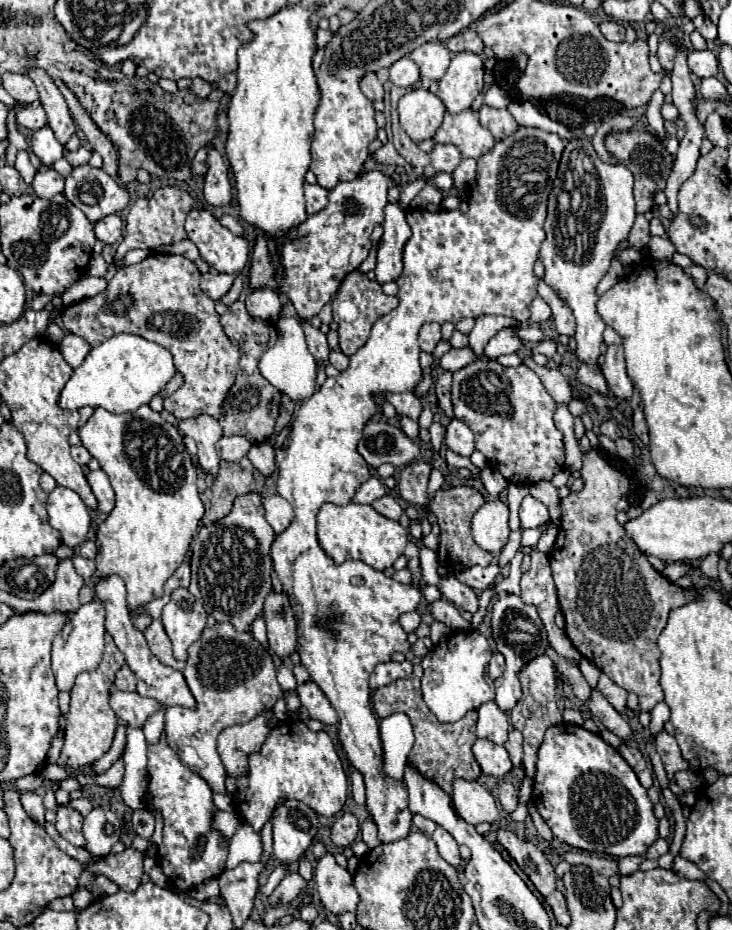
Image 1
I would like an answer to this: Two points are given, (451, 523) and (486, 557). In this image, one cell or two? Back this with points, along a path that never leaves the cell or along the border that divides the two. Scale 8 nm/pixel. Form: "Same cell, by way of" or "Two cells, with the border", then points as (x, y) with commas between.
Same cell, by way of (458, 551)

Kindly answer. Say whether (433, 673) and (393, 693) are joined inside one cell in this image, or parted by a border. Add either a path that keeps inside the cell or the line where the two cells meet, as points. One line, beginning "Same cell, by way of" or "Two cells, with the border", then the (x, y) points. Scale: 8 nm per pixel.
Two cells, with the border (420, 660), (423, 668), (421, 693), (426, 706), (436, 715), (440, 722), (457, 722), (469, 711), (478, 711)

